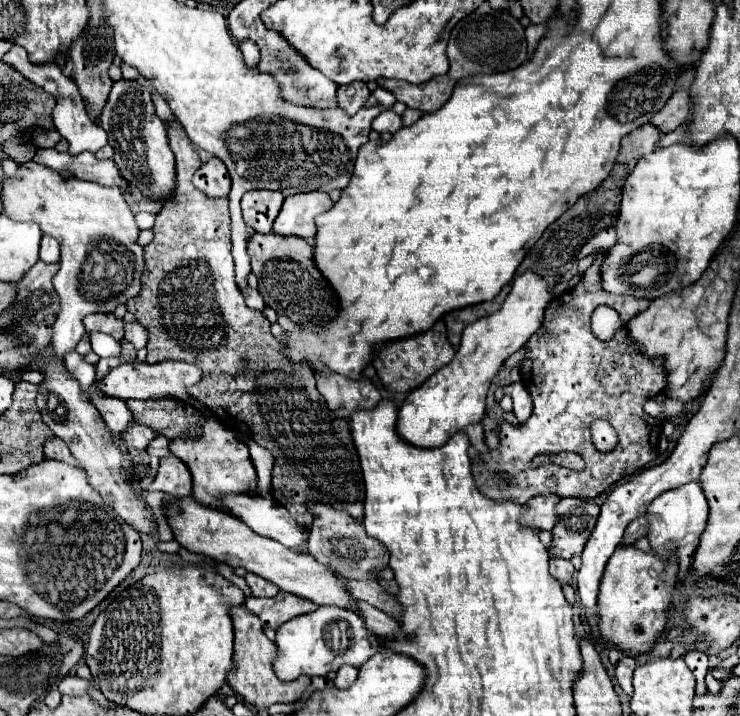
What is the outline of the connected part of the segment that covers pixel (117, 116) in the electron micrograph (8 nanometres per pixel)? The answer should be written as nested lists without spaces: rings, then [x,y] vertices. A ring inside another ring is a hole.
[[[120,79],[114,83],[108,101],[100,113],[100,125],[108,133],[108,145],[114,149],[114,163],[120,175],[136,185],[138,191],[150,201],[168,201],[176,189],[176,163],[168,145],[166,125],[154,113],[150,91],[136,81]]]

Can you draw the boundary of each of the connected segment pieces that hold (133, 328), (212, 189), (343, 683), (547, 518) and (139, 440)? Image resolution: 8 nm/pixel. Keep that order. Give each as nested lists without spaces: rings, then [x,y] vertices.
[[[138,321],[126,325],[126,335],[124,335],[124,337],[126,337],[128,341],[132,341],[136,349],[146,347],[146,343],[148,343],[148,331],[146,331],[146,327],[142,327]]]
[[[214,157],[194,175],[194,185],[210,197],[226,197],[230,193],[230,175],[226,165]]]
[[[342,665],[334,677],[334,685],[340,689],[346,689],[354,683],[354,679],[358,677],[358,667],[354,665]]]
[[[536,495],[526,501],[526,513],[522,515],[520,523],[524,527],[534,527],[536,531],[550,531],[556,523],[554,507],[560,499],[556,495]]]
[[[130,423],[126,427],[124,433],[120,433],[120,439],[124,439],[124,443],[128,445],[128,453],[132,457],[138,457],[142,453],[146,453],[146,445],[148,441],[152,441],[156,437],[156,433],[148,427],[142,427],[138,423]]]

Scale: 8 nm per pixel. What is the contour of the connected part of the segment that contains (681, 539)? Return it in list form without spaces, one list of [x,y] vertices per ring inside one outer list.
[[[686,483],[684,487],[678,489],[670,489],[662,495],[658,495],[648,511],[648,515],[656,515],[656,517],[646,517],[648,521],[648,541],[650,547],[662,555],[662,559],[676,559],[678,561],[678,577],[676,583],[684,581],[688,569],[690,569],[690,559],[694,555],[694,549],[698,547],[698,539],[706,527],[706,519],[708,519],[708,501],[704,497],[704,491],[700,487],[700,483]]]

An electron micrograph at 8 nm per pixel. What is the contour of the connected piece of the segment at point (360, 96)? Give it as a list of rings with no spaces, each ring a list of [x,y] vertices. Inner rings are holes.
[[[356,81],[352,85],[346,85],[346,87],[338,87],[338,93],[336,93],[336,101],[338,101],[338,107],[346,113],[346,115],[354,115],[358,109],[362,109],[366,105],[370,97],[370,91],[364,83]]]

